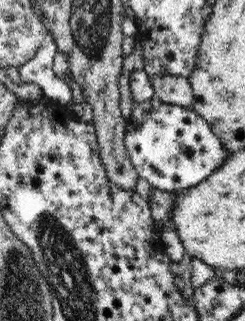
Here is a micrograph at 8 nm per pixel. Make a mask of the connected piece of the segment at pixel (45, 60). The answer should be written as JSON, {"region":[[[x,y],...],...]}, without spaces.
{"region":[[[51,34],[46,35],[45,43],[37,55],[18,69],[23,83],[37,84],[43,91],[43,98],[50,98],[69,106],[73,100],[70,86],[52,71],[54,55],[57,51],[54,37]]]}

